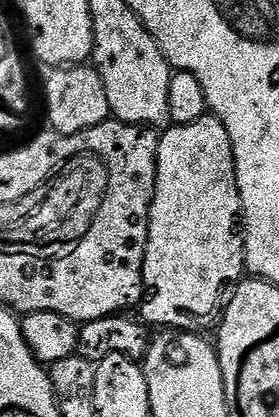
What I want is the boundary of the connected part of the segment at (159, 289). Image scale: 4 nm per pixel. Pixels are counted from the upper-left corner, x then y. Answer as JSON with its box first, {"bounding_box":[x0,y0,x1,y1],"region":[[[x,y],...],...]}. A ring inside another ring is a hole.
{"bounding_box":[139,113,246,333],"region":[[[207,113],[199,121],[173,125],[160,136],[157,145],[157,180],[155,181],[155,193],[153,204],[149,210],[149,236],[147,237],[147,249],[143,261],[143,281],[145,282],[145,297],[139,304],[140,318],[146,324],[161,327],[157,329],[172,329],[175,331],[188,331],[190,333],[205,333],[205,330],[216,328],[224,312],[227,296],[238,283],[242,282],[246,274],[245,265],[245,240],[239,234],[239,216],[241,215],[241,194],[237,188],[237,170],[235,169],[235,157],[231,137],[227,129],[217,120],[217,116]]]}

